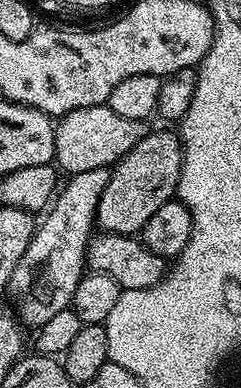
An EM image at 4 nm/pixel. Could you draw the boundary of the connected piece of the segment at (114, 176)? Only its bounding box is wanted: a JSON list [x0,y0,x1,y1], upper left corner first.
[95,129,183,235]

